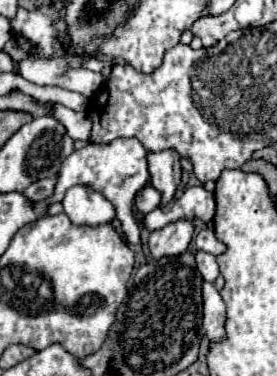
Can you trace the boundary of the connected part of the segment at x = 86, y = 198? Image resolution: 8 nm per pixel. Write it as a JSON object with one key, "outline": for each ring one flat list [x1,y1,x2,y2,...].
{"outline":[[90,185,70,187,62,199,62,205,74,225,102,225,116,217,110,201,106,201,106,197]]}

